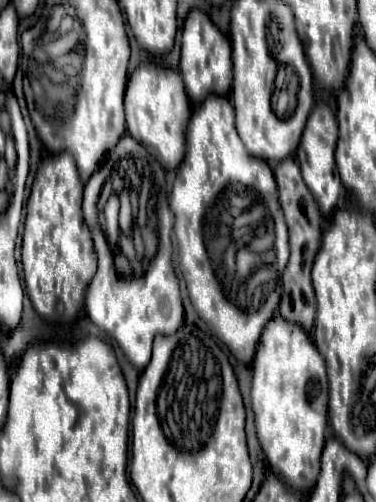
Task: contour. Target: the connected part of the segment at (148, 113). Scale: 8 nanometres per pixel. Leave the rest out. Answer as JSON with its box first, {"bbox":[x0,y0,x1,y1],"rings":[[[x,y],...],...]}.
{"bbox":[125,64,191,170],"rings":[[[141,64],[127,82],[125,92],[125,122],[127,132],[145,146],[145,150],[165,168],[175,170],[185,158],[185,122],[189,122],[191,106],[177,70]]]}

